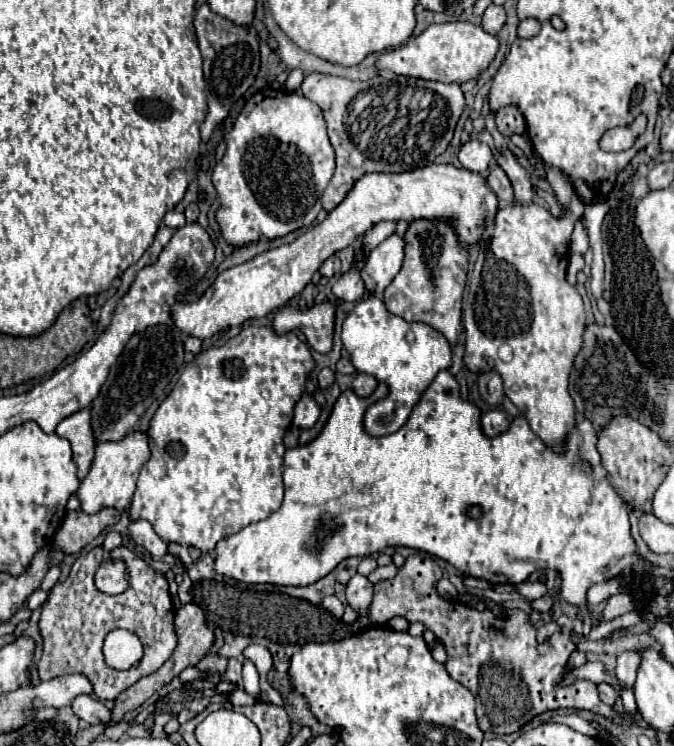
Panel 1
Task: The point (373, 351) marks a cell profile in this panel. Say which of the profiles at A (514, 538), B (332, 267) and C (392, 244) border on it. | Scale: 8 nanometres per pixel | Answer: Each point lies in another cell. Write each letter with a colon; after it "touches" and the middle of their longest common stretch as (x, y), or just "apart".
A: touches (408, 416)
B: apart
C: touches (374, 295)

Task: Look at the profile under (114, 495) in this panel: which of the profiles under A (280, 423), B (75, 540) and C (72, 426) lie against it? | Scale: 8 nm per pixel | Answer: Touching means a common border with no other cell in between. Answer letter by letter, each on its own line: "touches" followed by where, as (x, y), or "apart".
A: touches (140, 470)
B: touches (100, 510)
C: touches (91, 463)

